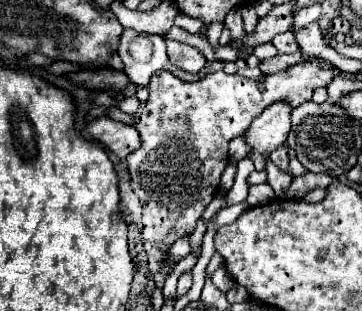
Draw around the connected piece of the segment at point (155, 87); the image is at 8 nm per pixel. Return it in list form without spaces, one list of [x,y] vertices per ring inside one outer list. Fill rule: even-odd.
[[[304,60],[260,82],[226,72],[214,72],[198,82],[184,82],[164,70],[152,76],[148,86],[150,98],[136,126],[140,128],[142,146],[126,162],[132,176],[132,190],[144,208],[142,242],[156,288],[164,286],[166,276],[176,264],[176,260],[168,260],[172,244],[192,234],[204,208],[220,188],[220,174],[228,164],[228,142],[244,134],[252,120],[270,104],[290,100],[296,108],[308,102],[316,88],[328,86],[330,70],[314,60]],[[260,82],[264,84],[264,92],[258,88]]]

